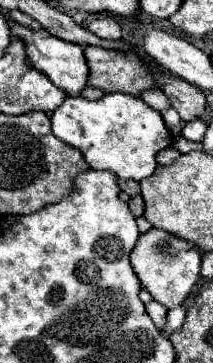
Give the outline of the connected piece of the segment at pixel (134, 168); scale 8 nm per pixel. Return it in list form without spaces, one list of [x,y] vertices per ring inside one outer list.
[[[105,94],[101,100],[91,102],[81,96],[67,98],[61,104],[61,124],[63,138],[71,148],[77,148],[87,164],[95,170],[111,170],[121,180],[137,180],[151,176],[157,168],[157,152],[171,146],[173,136],[169,134],[161,112],[147,106],[141,98],[127,94]]]

